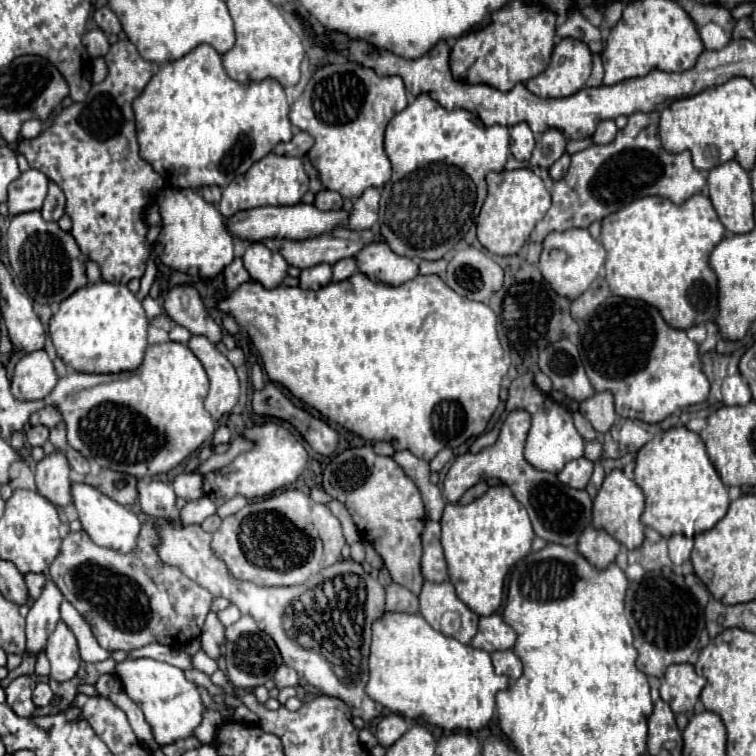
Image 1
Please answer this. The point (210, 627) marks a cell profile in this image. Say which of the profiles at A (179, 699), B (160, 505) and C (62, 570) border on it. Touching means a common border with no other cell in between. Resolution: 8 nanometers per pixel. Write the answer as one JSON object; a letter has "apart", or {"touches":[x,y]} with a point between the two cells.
{"A":"apart","B":"apart","C":{"touches":[203,622]}}

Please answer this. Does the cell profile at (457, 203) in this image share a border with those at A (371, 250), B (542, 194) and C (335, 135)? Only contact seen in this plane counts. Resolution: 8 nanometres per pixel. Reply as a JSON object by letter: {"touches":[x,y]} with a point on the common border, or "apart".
{"A":{"touches":[395,252]},"B":{"touches":[486,192]},"C":{"touches":[383,143]}}

